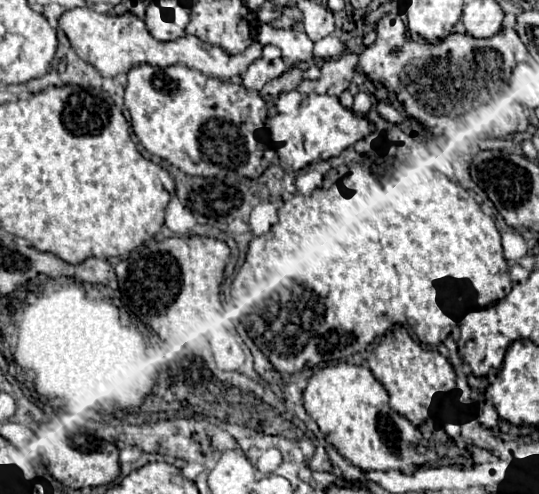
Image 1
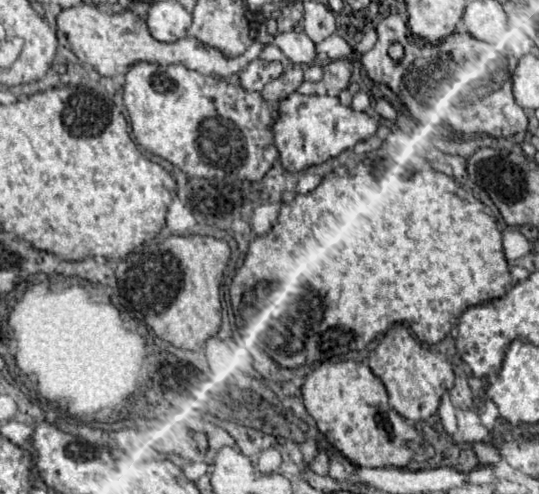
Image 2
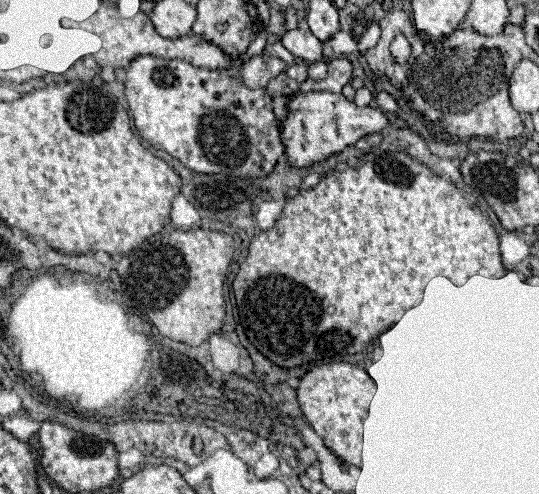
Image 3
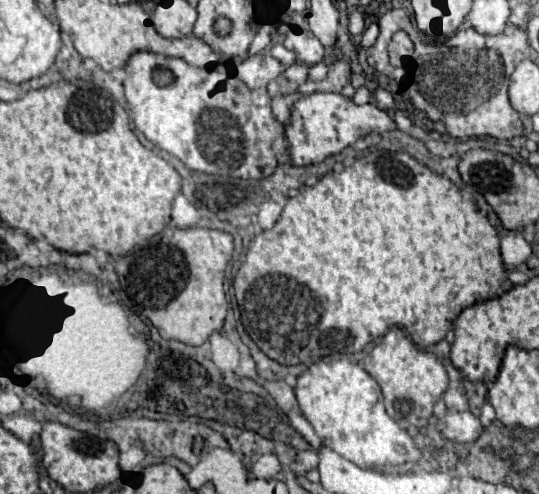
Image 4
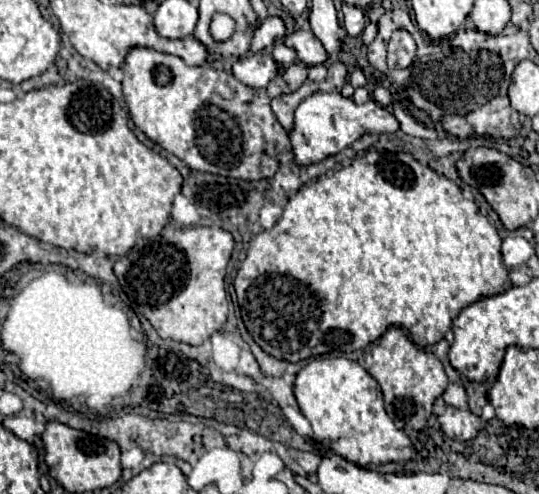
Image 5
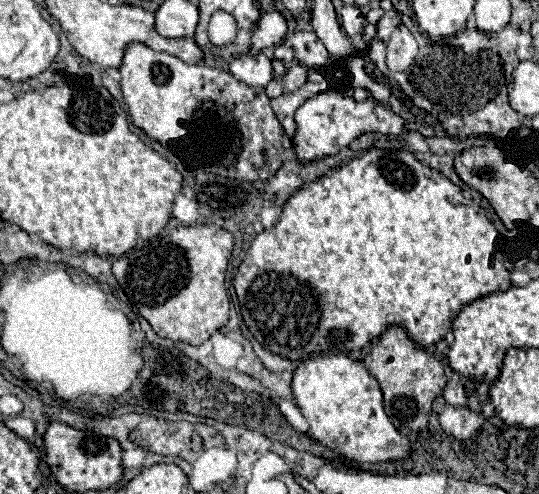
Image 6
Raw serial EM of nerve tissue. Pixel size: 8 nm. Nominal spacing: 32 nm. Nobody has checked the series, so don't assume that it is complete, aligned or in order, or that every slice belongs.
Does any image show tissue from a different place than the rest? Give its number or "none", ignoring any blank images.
none

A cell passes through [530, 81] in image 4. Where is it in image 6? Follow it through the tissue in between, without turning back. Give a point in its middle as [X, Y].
[528, 89]

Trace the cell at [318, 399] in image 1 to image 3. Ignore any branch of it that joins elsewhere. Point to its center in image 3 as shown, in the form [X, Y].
[343, 404]

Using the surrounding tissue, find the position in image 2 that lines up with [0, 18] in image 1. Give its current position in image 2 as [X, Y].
[0, 19]

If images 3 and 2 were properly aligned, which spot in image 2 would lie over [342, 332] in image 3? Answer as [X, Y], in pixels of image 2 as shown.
[346, 328]

